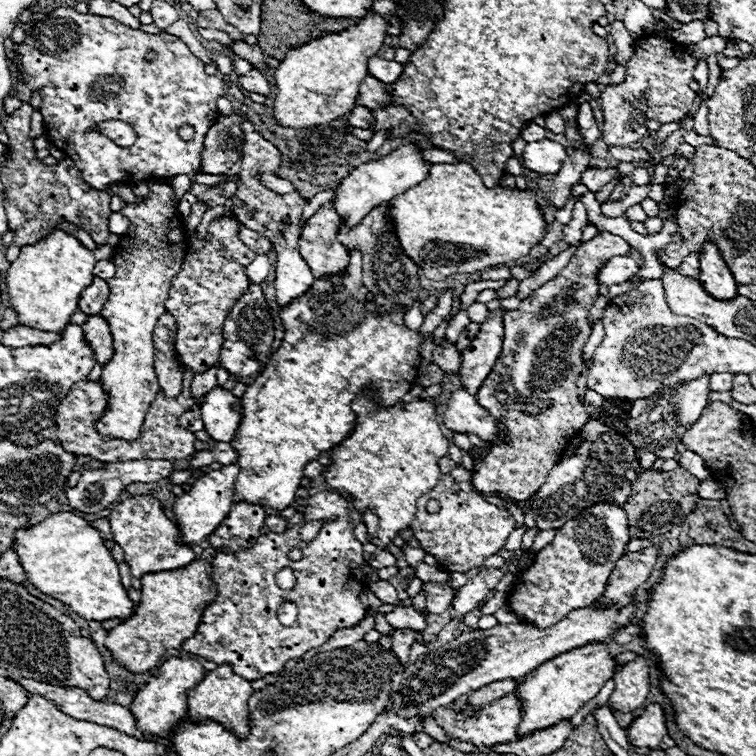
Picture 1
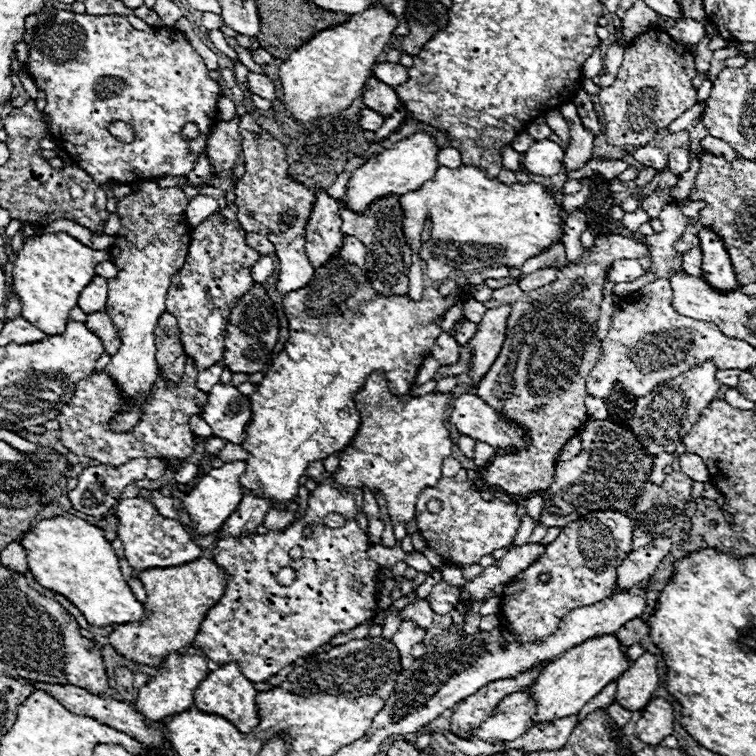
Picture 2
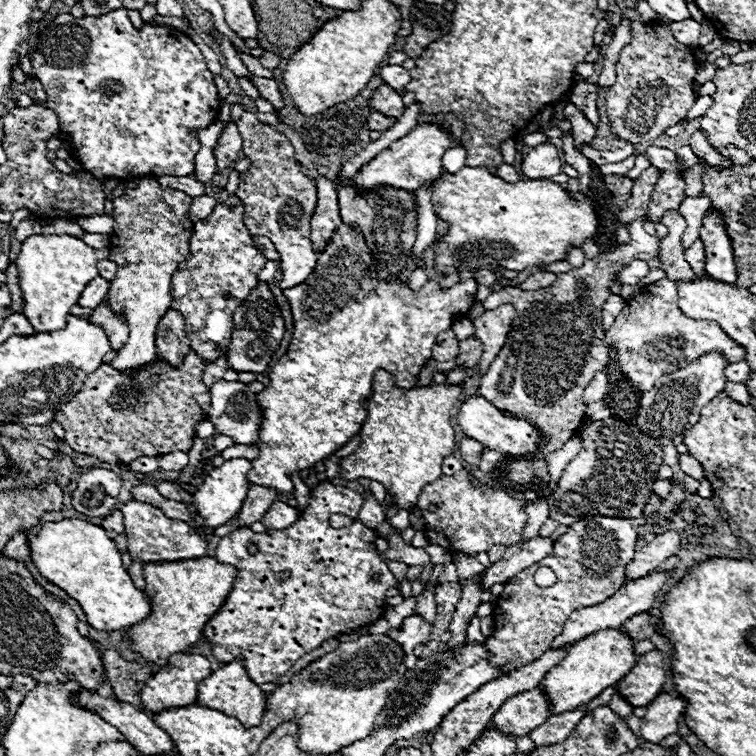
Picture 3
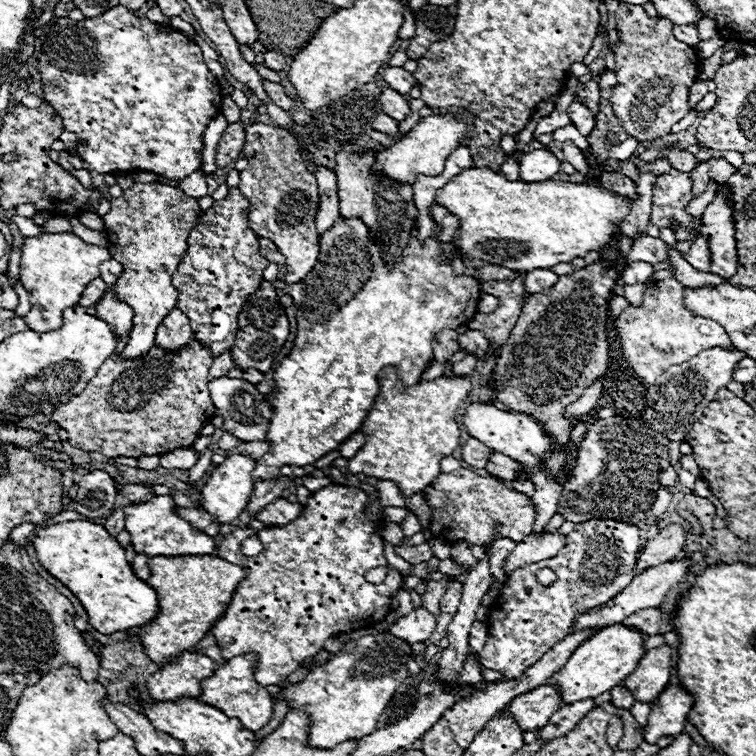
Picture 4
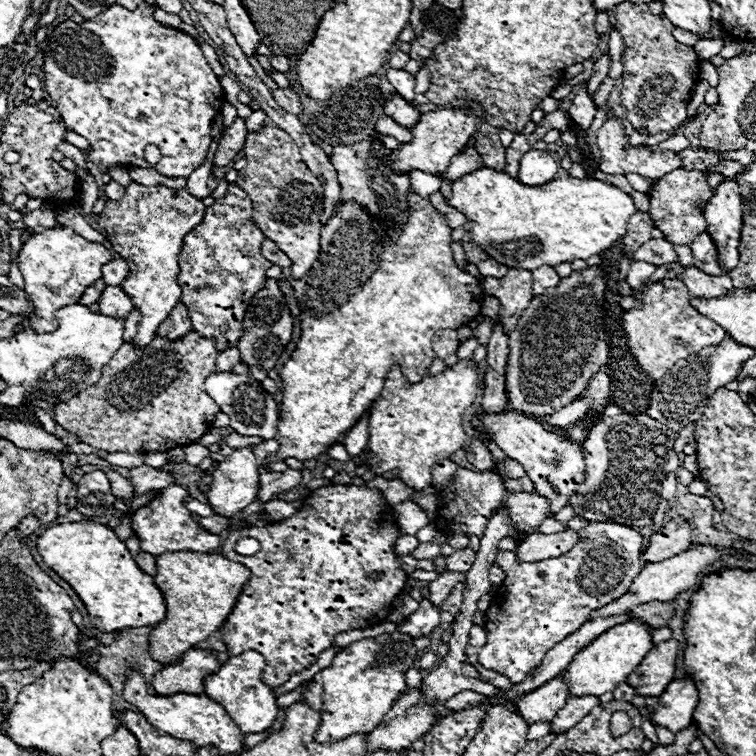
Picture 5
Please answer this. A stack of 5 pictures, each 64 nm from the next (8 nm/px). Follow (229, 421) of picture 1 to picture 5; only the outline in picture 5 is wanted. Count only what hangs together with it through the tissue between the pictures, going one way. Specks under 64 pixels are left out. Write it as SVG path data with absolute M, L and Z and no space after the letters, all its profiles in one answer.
M212 372L206 378L206 392L220 404L220 410L230 416L230 428L234 428L240 436L262 436L262 438L276 438L276 420L278 408L272 394L268 394L258 380L250 376L234 374L234 372Z

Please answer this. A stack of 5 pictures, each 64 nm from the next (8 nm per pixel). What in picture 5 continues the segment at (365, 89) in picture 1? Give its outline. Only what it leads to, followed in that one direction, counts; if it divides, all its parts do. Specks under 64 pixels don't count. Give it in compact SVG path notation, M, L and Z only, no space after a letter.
M392 98L392 100L388 100L386 102L386 106L384 106L384 110L386 110L386 114L388 116L392 116L392 120L396 120L398 124L404 124L406 128L414 128L416 126L416 122L420 120L420 112L418 112L418 108L414 108L410 102L406 102L404 98Z

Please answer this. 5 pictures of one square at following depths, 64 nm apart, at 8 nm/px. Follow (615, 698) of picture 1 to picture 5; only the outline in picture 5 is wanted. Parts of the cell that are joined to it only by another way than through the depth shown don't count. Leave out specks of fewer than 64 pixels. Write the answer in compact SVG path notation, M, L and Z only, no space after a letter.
M666 640L648 652L640 662L640 668L628 676L628 684L642 696L660 696L664 688L674 680L678 640Z

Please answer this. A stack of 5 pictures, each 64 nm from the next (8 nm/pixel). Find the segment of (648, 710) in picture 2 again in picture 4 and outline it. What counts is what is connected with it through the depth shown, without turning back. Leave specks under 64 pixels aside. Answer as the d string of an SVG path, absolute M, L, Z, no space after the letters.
M668 686L656 702L652 702L648 730L642 732L648 744L656 744L656 740L664 734L676 736L684 730L688 722L688 712L694 706L692 694L684 686Z

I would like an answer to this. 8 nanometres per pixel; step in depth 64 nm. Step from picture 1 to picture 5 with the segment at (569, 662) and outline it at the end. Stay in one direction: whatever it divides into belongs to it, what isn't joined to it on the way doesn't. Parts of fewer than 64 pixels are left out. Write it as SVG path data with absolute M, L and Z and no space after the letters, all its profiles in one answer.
M636 618L618 624L616 628L610 628L604 636L598 636L588 648L582 648L576 654L576 660L572 660L572 664L564 672L564 676L568 676L568 684L572 684L572 696L602 696L604 692L612 692L634 672L634 668L652 650L652 646L654 644L650 626Z

